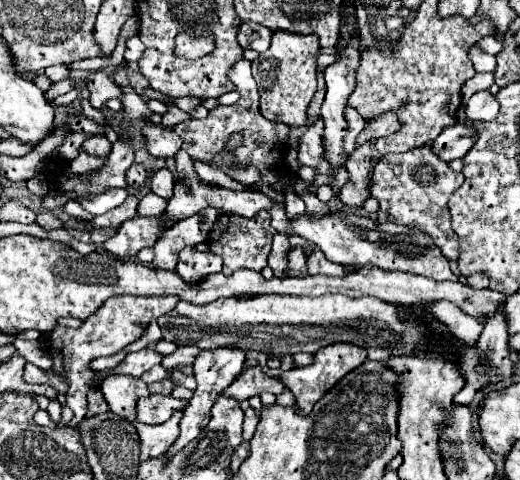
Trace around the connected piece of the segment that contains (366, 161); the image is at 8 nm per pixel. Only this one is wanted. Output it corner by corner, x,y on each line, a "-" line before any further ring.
366,142
346,162
348,182
340,190
340,200
346,206
362,208
362,204
370,198
370,168
372,168
372,152
374,142

